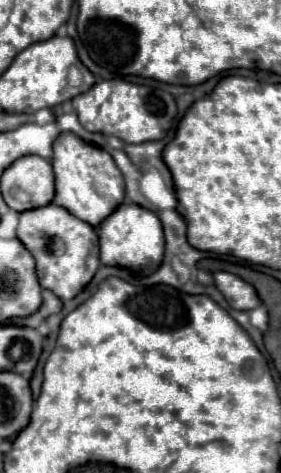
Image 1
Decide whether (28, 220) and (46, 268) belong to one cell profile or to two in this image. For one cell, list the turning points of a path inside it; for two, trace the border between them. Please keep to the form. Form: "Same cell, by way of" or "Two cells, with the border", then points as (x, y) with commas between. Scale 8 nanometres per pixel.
Same cell, by way of (24, 237)

